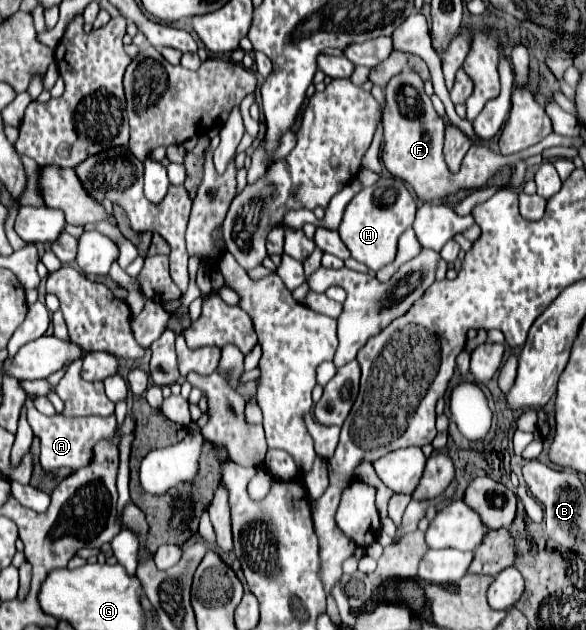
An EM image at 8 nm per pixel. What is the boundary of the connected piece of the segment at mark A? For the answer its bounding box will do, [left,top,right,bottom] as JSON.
[25,398,116,471]

